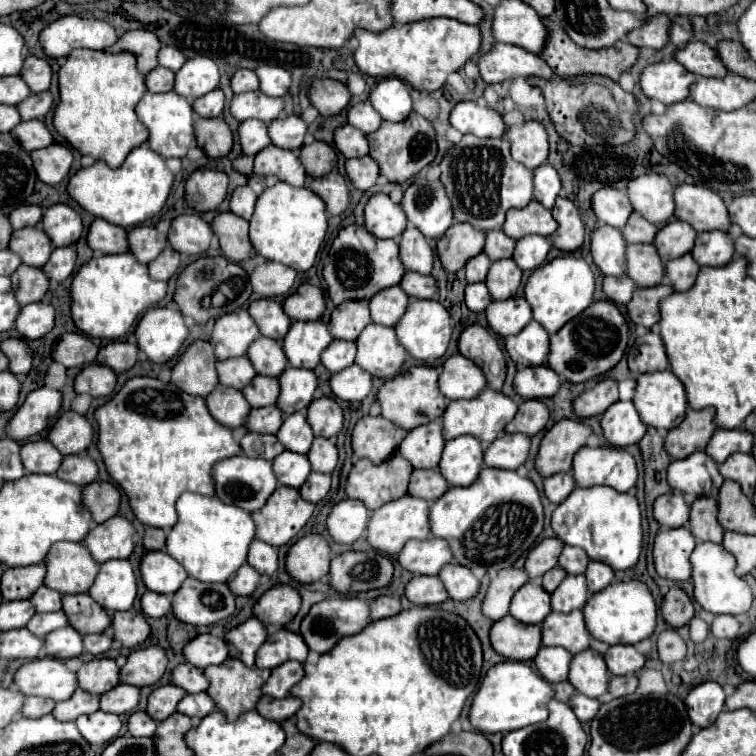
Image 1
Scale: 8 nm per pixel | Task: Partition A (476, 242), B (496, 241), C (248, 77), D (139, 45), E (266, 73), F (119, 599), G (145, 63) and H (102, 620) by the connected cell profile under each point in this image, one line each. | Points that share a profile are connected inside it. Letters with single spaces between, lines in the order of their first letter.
A
B
C
D G
E
F
H

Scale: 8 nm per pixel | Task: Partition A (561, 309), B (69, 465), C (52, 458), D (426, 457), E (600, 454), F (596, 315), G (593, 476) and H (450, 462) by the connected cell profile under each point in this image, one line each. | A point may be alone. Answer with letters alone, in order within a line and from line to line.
A
B
C
D
E G
F
H

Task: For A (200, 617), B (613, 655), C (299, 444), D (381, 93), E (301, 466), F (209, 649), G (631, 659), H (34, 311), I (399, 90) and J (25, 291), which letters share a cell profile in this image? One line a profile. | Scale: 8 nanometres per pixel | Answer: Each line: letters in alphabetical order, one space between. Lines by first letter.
A
B G
C
D I
E
F
H
J

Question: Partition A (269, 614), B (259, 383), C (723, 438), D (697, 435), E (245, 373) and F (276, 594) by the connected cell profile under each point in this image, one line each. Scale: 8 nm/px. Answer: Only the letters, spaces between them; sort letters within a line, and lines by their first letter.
A F
B
C
D
E

